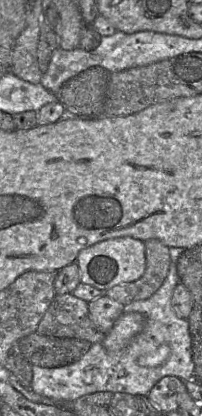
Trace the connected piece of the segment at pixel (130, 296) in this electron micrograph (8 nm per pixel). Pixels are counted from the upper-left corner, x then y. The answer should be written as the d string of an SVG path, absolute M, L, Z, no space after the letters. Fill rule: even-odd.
M148 239L144 245L146 259L144 274L134 282L114 286L103 293L124 306L151 297L168 275L171 261L169 248L157 239Z

